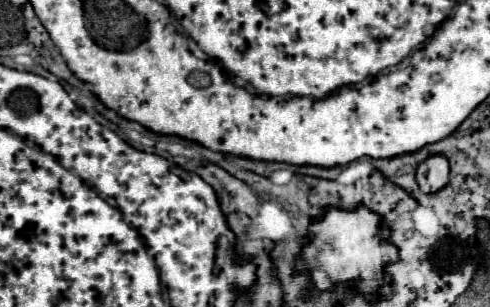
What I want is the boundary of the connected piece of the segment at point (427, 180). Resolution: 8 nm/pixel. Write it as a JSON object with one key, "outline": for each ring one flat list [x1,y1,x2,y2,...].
{"outline":[[431,154,417,166,417,182,423,192,437,192,449,182,449,162,443,154]]}

